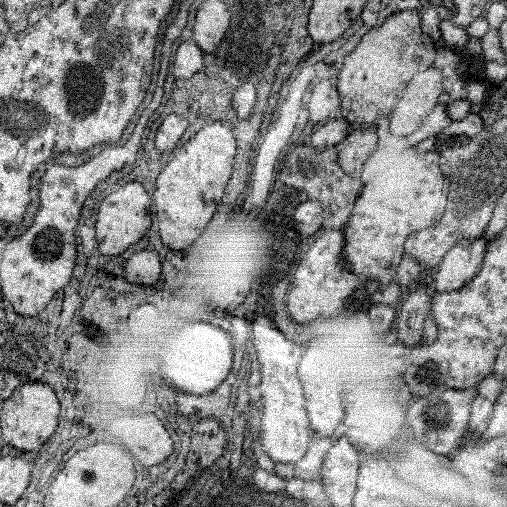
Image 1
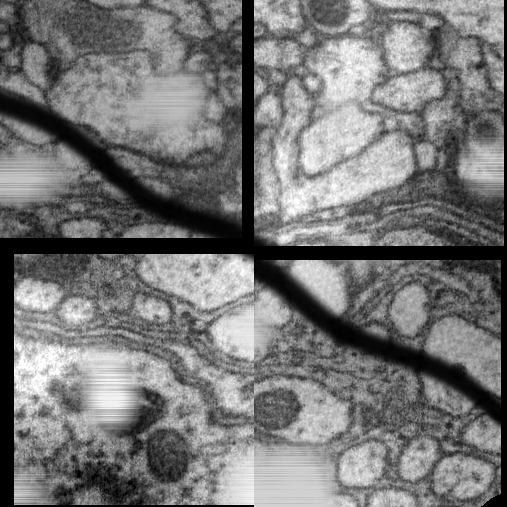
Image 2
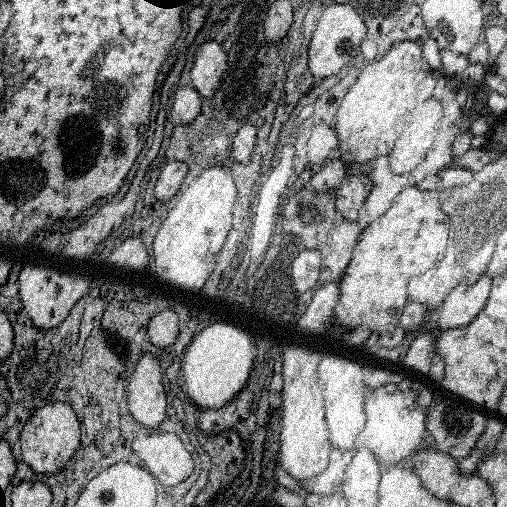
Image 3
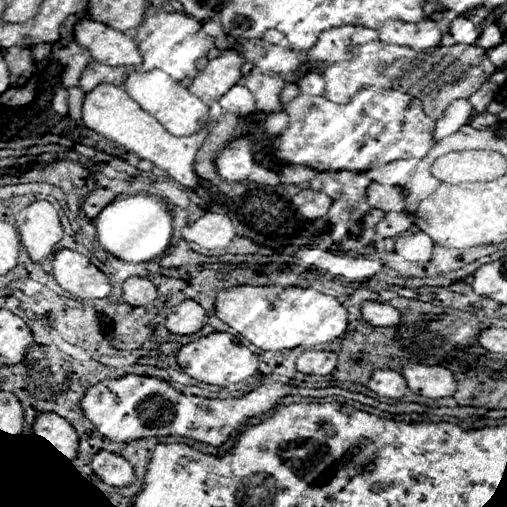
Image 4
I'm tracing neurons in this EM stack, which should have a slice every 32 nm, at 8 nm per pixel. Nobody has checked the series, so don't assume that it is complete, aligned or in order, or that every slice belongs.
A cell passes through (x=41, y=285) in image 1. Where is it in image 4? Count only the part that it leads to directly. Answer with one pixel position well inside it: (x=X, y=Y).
(x=133, y=407)

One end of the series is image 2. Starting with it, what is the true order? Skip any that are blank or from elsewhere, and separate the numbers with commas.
2, 4, 3, 1

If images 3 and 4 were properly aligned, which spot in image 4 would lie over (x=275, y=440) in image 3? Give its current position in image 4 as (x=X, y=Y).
(x=104, y=142)

